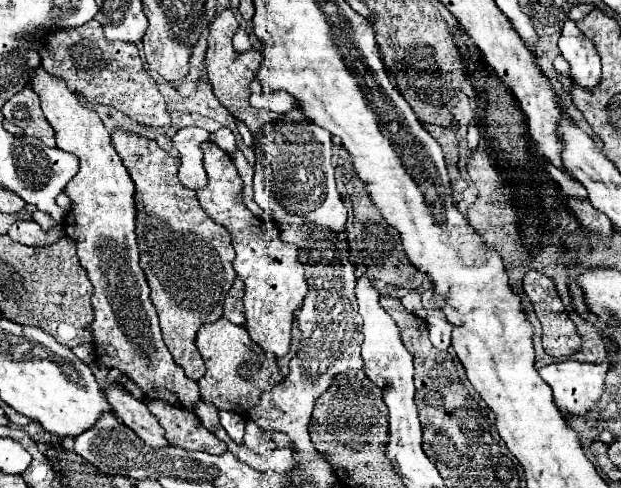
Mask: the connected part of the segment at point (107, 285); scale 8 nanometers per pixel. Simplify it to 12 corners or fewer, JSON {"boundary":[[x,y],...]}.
{"boundary":[[63,79],[31,85],[79,157],[63,227],[95,287],[97,363],[193,413],[139,265],[135,183]]}

